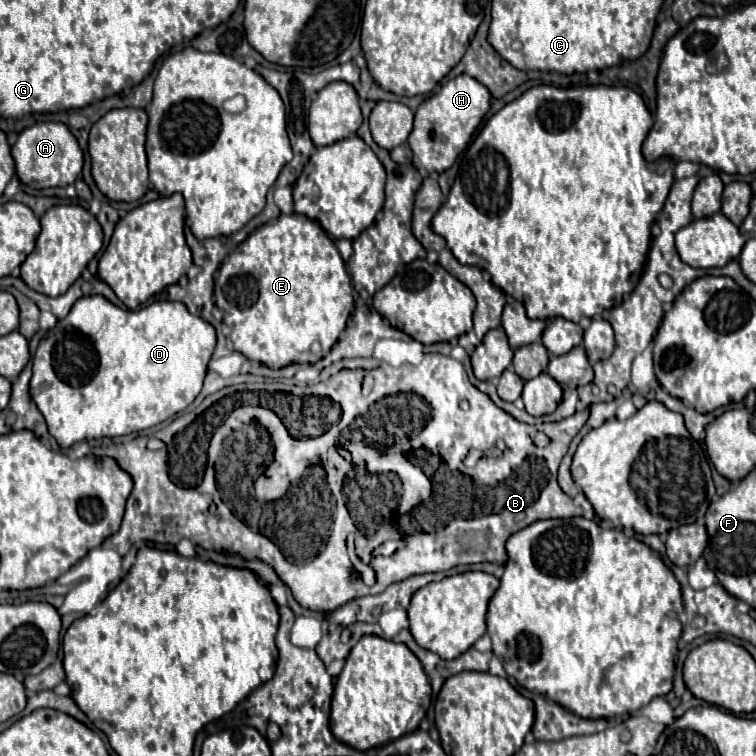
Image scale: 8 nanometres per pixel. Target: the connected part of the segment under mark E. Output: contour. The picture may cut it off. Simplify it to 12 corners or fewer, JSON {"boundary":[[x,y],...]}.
{"boundary":[[319,221],[261,225],[215,277],[235,351],[329,353],[355,301]]}

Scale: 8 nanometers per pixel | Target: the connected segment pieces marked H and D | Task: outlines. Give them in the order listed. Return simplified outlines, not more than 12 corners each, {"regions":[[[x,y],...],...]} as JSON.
{"regions":[[[467,73],[415,111],[413,167],[453,167],[489,111]],[[81,297],[31,399],[67,449],[199,395],[217,337],[183,303]]]}

